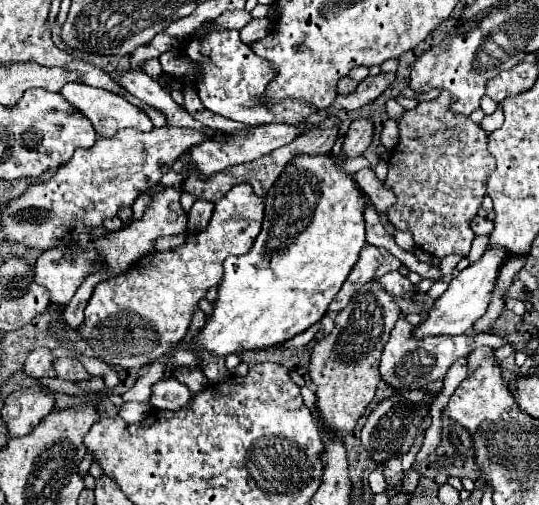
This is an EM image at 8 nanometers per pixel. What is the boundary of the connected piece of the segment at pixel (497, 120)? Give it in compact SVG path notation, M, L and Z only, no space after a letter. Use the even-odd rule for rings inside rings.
M498 108L492 116L484 116L484 120L482 120L480 126L486 132L494 132L494 130L498 130L502 126L502 122L504 122L504 114L502 114L502 108Z

